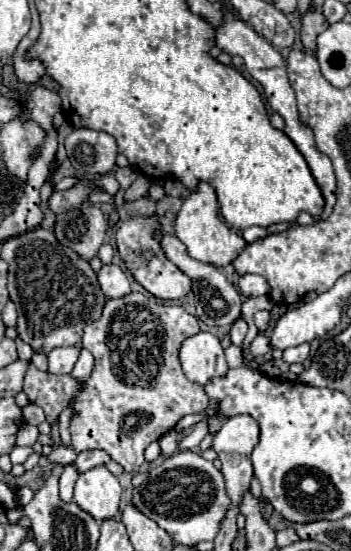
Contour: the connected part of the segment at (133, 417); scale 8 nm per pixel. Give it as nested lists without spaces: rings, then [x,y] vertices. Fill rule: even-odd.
[[[141,293],[109,299],[103,317],[89,323],[83,333],[83,345],[89,345],[95,357],[95,369],[85,389],[79,393],[79,385],[71,375],[51,375],[29,365],[23,391],[29,395],[31,403],[45,411],[49,423],[55,423],[69,401],[75,399],[71,447],[75,451],[103,449],[125,469],[125,473],[137,473],[145,463],[143,451],[149,443],[171,431],[181,417],[203,413],[209,403],[205,389],[191,383],[183,375],[179,363],[181,343],[199,331],[197,317],[189,315],[183,307],[161,305]],[[111,353],[115,353],[115,359]]]

